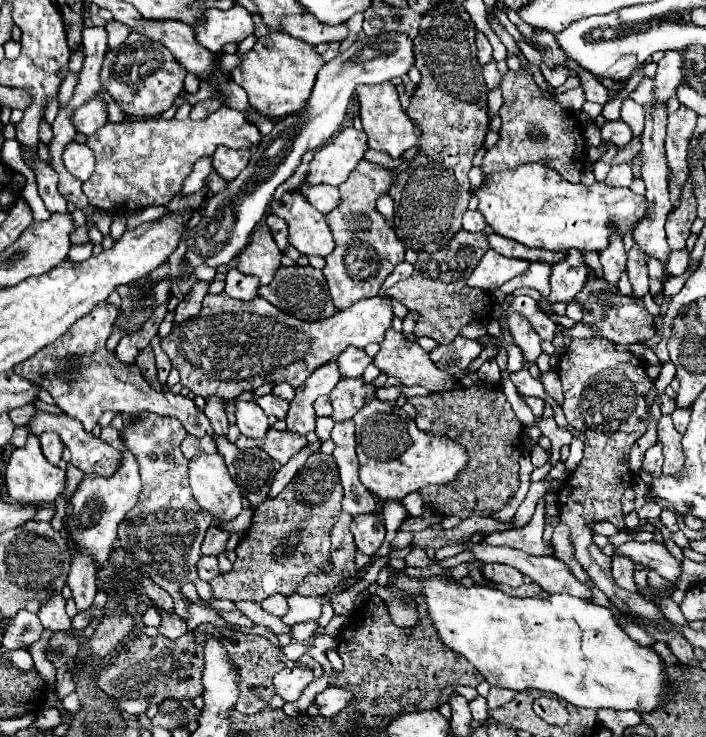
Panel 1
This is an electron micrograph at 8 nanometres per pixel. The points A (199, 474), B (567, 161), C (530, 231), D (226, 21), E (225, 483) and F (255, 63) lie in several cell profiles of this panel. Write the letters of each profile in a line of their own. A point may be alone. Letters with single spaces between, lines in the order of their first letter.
A E
B
C
D
F

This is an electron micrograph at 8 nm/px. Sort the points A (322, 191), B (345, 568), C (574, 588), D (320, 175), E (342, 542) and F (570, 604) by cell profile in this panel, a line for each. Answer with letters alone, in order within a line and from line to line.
A
B E
C
D
F

